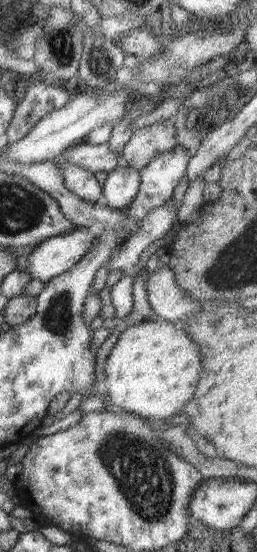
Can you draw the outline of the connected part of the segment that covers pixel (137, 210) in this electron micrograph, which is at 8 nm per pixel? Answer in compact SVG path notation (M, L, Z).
M177 145L173 151L163 153L153 159L140 171L139 193L125 207L129 218L141 223L149 210L163 206L173 196L175 187L186 172L189 155Z

